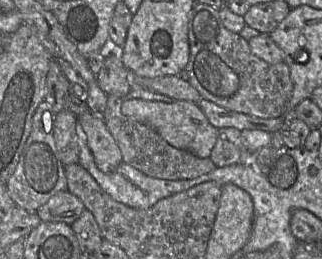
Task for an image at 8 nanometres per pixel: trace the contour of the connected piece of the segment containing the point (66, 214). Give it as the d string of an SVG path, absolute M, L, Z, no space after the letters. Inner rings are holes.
M63 190L54 194L36 210L42 221L73 223L82 214L83 202L70 192Z

